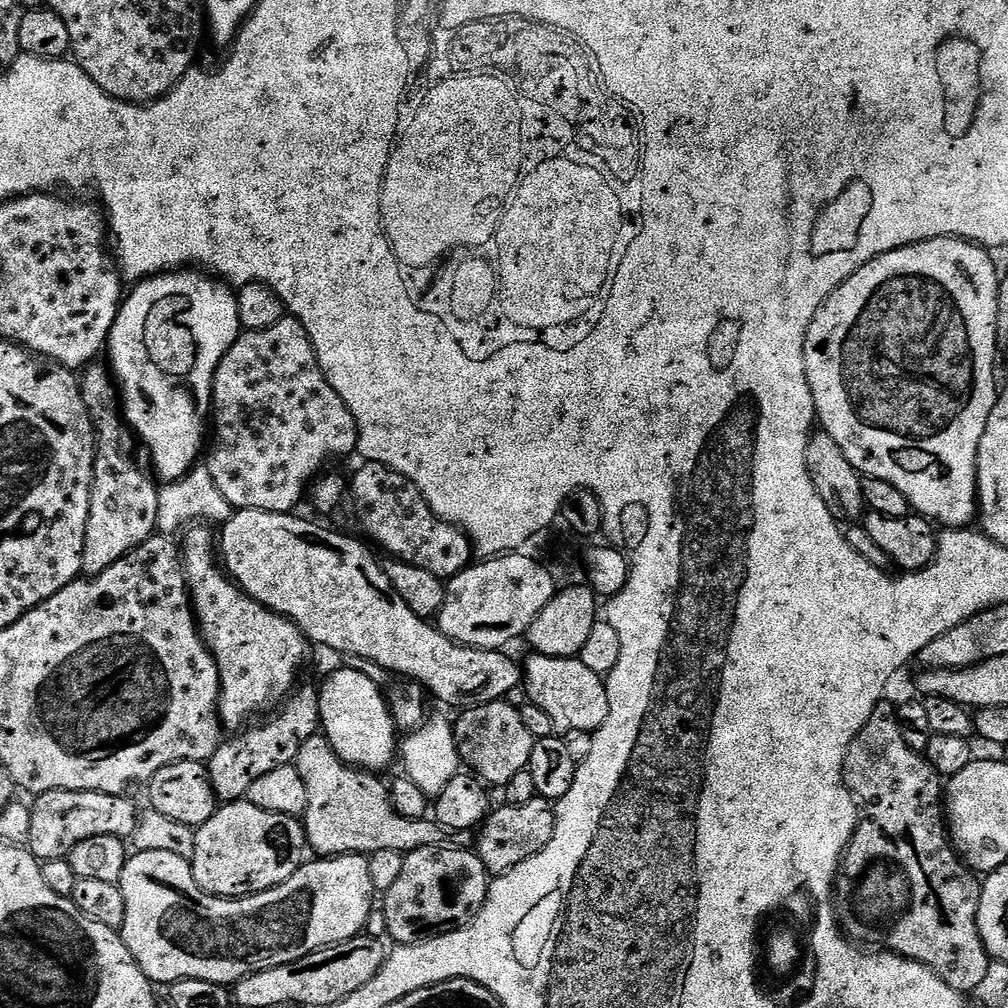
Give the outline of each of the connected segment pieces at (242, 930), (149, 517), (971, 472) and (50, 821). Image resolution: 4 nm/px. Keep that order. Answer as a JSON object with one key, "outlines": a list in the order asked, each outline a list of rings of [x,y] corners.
{"outlines":[[[[150,850],[129,855],[119,886],[122,898],[126,898],[124,944],[156,986],[171,986],[180,980],[234,986],[250,974],[298,962],[298,958],[306,958],[306,954],[361,935],[368,927],[374,907],[372,896],[377,895],[376,887],[370,882],[368,856],[364,854],[309,859],[293,876],[286,878],[286,882],[265,892],[233,898],[212,896],[200,889],[198,882],[194,882],[191,863],[178,854]]],[[[100,362],[93,363],[83,373],[80,389],[86,402],[86,410],[92,415],[92,423],[96,426],[96,461],[92,471],[90,518],[86,522],[86,546],[82,554],[83,575],[91,578],[102,574],[102,570],[110,570],[114,562],[118,562],[123,556],[142,546],[142,542],[146,542],[151,536],[157,535],[160,488],[157,481],[151,475],[148,477],[144,473],[143,466],[132,457],[136,444],[138,448],[138,440],[122,415],[122,400],[111,371],[105,365],[103,368]]],[[[943,236],[933,240],[923,240],[905,248],[894,250],[874,258],[866,266],[859,268],[853,276],[846,278],[842,286],[830,294],[830,298],[818,310],[810,330],[806,334],[806,374],[810,390],[814,394],[814,406],[819,427],[838,446],[861,477],[890,482],[890,486],[902,490],[908,499],[908,507],[925,520],[931,520],[945,529],[967,528],[978,516],[978,489],[976,486],[976,459],[982,434],[990,422],[990,414],[998,399],[996,388],[996,319],[998,318],[998,286],[1001,273],[996,273],[993,253],[989,249],[974,244],[970,240],[958,240],[954,236]]],[[[58,790],[42,792],[31,801],[30,832],[27,849],[43,862],[45,860],[63,860],[86,838],[99,836],[117,836],[127,841],[136,833],[140,825],[140,812],[127,795],[106,794],[105,792],[75,792]]]]}

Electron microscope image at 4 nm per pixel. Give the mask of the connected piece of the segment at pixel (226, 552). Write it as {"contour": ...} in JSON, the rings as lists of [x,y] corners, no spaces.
{"contour":[[[241,508],[233,511],[231,518],[222,524],[221,532],[218,532],[219,559],[224,571],[247,596],[294,621],[313,645],[325,644],[336,652],[345,652],[348,656],[369,660],[388,672],[408,676],[404,678],[419,682],[429,693],[436,692],[442,703],[453,704],[456,710],[503,700],[511,697],[515,688],[521,687],[521,665],[515,664],[507,656],[507,651],[455,644],[435,623],[418,618],[418,614],[402,602],[398,590],[394,590],[390,582],[385,565],[380,565],[368,553],[369,545],[363,539],[355,540],[352,536],[331,532],[296,515]]]}

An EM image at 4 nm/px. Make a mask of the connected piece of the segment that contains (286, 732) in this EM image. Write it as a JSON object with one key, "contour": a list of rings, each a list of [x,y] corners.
{"contour":[[[315,683],[308,684],[305,688],[297,687],[271,715],[256,723],[233,735],[236,736],[233,740],[225,739],[206,762],[212,784],[221,801],[245,799],[257,778],[270,774],[270,770],[278,770],[278,766],[295,764],[298,750],[302,750],[302,746],[306,746],[306,742],[310,742],[310,738],[321,731],[319,687]]]}

